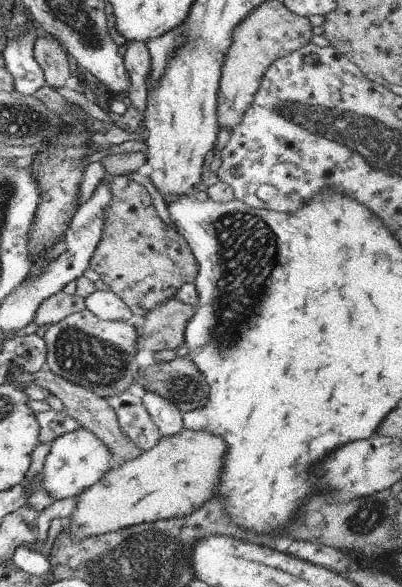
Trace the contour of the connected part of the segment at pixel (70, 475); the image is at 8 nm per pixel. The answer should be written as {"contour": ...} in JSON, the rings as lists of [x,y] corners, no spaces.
{"contour":[[[79,427],[54,438],[42,464],[42,486],[57,499],[79,495],[88,486],[95,484],[112,466],[112,454],[90,430]]]}

